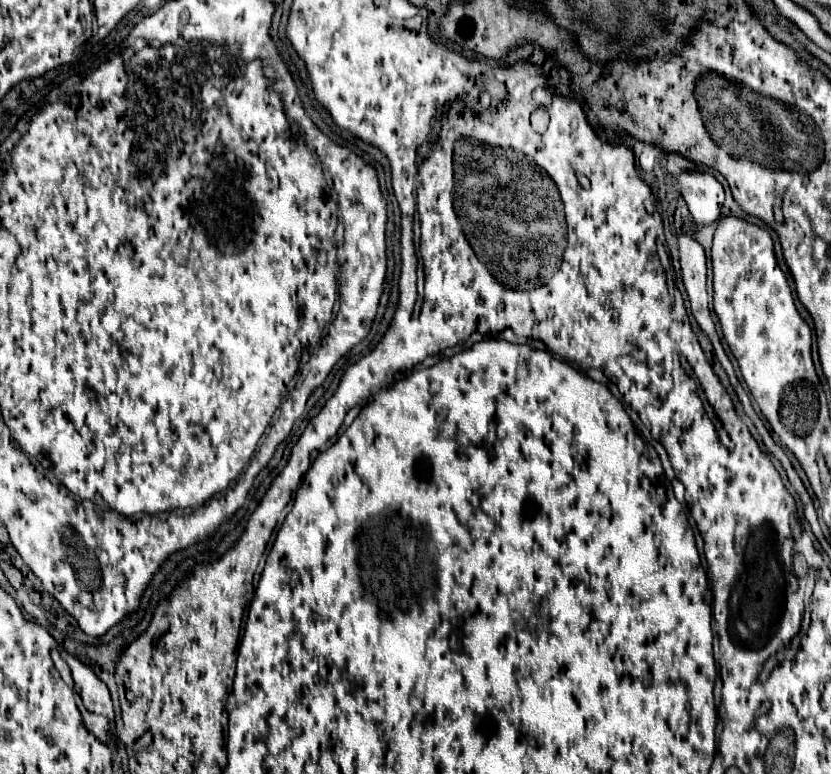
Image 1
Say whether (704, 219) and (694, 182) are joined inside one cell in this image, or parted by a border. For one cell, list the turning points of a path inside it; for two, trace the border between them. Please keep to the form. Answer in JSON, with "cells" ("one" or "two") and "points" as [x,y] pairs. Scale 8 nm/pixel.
{"cells":"one","points":[[710,191]]}

